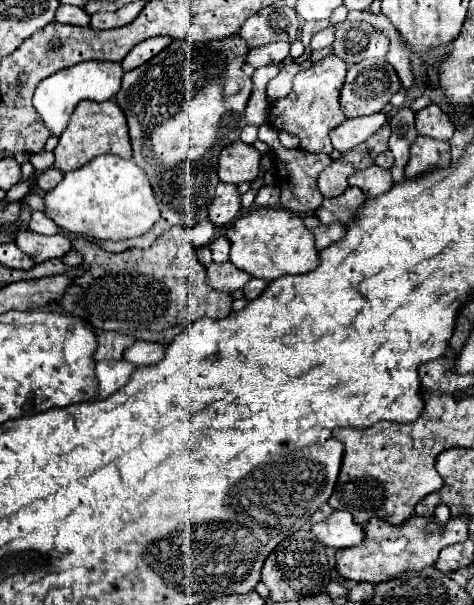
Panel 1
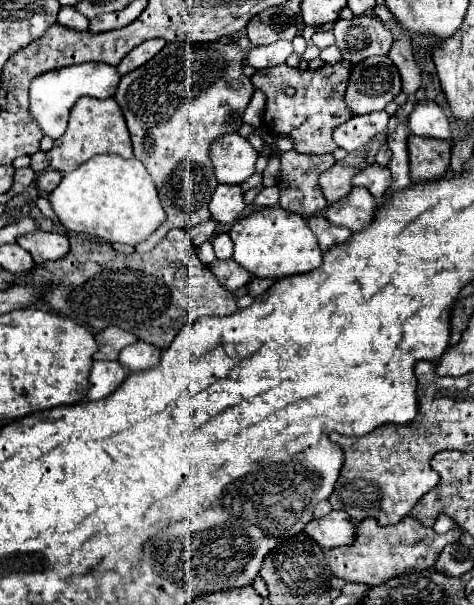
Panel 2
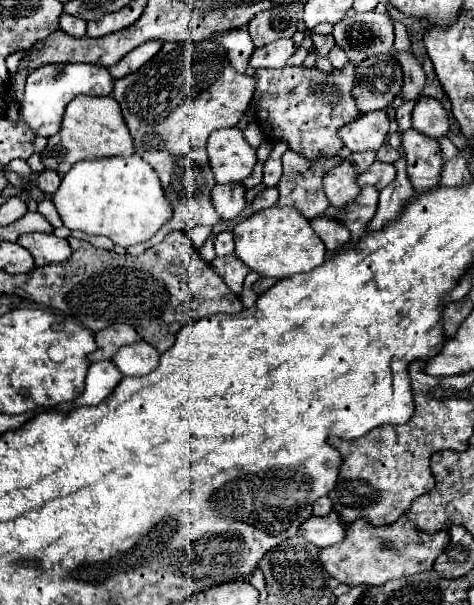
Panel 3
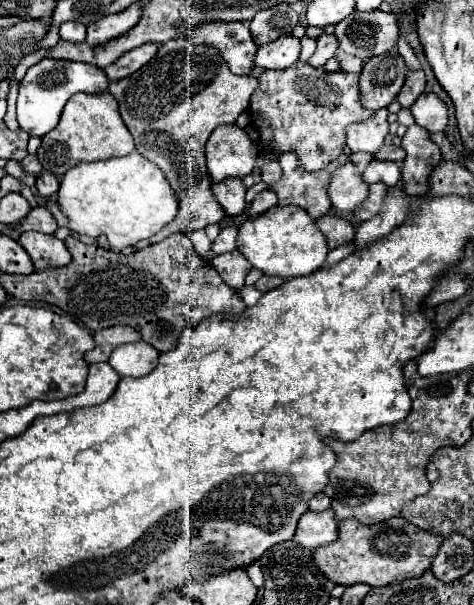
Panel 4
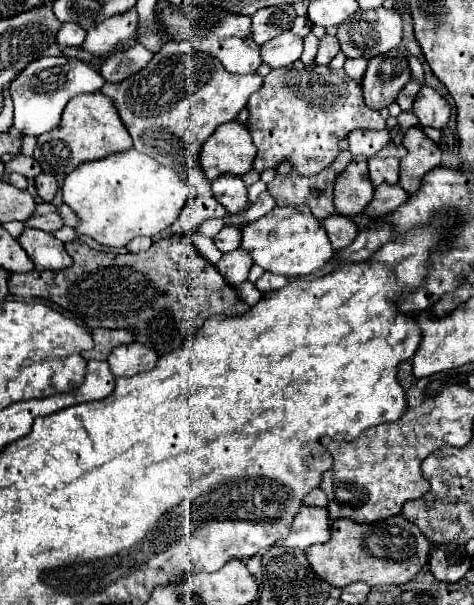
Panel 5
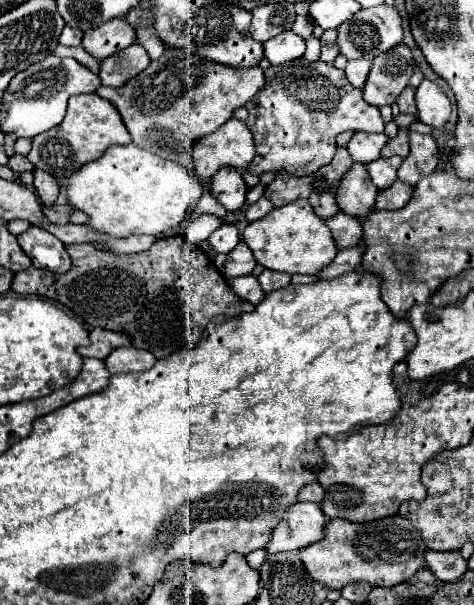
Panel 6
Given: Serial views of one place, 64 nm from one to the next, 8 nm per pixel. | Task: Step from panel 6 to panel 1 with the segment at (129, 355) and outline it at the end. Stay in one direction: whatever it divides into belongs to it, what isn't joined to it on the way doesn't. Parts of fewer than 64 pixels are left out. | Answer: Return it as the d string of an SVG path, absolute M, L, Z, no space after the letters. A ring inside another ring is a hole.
M136 342L124 352L124 360L134 366L152 366L164 358L164 346L156 342Z

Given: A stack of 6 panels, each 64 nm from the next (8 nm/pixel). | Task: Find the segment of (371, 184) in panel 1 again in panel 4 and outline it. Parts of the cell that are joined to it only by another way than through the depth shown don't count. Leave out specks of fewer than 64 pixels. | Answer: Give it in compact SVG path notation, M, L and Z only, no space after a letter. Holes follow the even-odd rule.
M372 160L366 172L362 174L362 180L366 184L374 182L384 182L386 186L394 186L400 180L400 166L396 162L386 162L386 160Z

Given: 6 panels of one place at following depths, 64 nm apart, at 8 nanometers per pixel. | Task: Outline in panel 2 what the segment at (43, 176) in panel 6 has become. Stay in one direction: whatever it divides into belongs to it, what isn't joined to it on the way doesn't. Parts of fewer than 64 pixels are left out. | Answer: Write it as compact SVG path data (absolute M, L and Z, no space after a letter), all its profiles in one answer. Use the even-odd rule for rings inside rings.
M44 170L42 174L38 174L36 184L38 184L38 188L40 188L42 192L50 194L50 192L58 186L60 180L62 180L62 174L60 174L60 172L56 172L56 170Z

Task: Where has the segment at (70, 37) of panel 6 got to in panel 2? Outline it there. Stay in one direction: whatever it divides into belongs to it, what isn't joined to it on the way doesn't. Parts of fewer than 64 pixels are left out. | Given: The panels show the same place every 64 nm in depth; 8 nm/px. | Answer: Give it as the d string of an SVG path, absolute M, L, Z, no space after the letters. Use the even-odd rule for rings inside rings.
M62 6L58 12L58 24L74 30L88 30L88 18L82 16L76 6Z

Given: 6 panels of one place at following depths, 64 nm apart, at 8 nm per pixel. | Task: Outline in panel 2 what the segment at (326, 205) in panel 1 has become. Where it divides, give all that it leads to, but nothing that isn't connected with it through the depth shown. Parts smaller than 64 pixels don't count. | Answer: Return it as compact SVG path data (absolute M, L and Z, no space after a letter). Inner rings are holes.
M354 188L346 198L328 204L324 216L330 224L346 226L352 232L358 232L366 224L370 224L374 210L376 210L376 202L370 196L370 192L366 192L366 188Z

